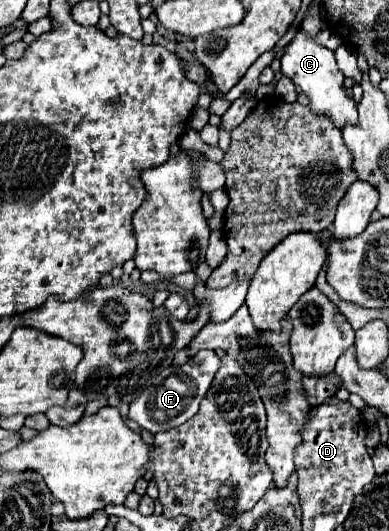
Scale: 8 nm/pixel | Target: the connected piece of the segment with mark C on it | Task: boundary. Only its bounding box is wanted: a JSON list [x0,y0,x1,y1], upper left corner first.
[281,32,357,128]

